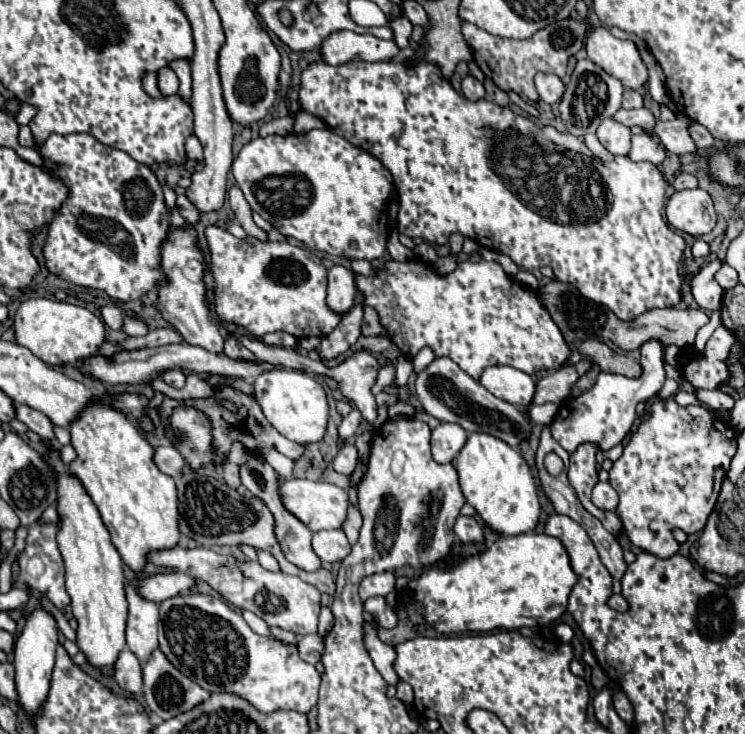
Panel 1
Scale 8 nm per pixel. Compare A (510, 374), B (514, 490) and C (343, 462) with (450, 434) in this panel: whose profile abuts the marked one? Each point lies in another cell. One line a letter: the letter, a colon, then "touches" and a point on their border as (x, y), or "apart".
A: apart
B: touches (461, 448)
C: apart

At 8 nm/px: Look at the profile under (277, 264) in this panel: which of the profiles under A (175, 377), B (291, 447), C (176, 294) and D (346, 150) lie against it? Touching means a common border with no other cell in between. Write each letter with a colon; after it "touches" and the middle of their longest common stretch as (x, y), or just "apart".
A: apart
B: apart
C: touches (207, 257)
D: touches (304, 246)

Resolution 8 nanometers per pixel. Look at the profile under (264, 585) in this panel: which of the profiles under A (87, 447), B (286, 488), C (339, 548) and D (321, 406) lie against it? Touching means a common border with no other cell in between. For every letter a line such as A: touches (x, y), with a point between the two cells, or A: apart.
A: touches (160, 549)
B: apart
C: apart
D: apart

